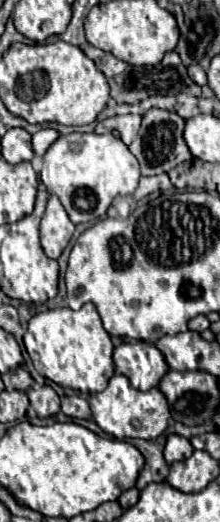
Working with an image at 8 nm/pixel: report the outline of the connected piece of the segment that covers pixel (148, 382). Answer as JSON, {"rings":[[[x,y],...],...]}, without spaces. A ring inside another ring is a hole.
{"rings":[[[127,342],[113,350],[115,372],[129,378],[133,388],[151,390],[167,374],[169,366],[163,354],[147,342]]]}

